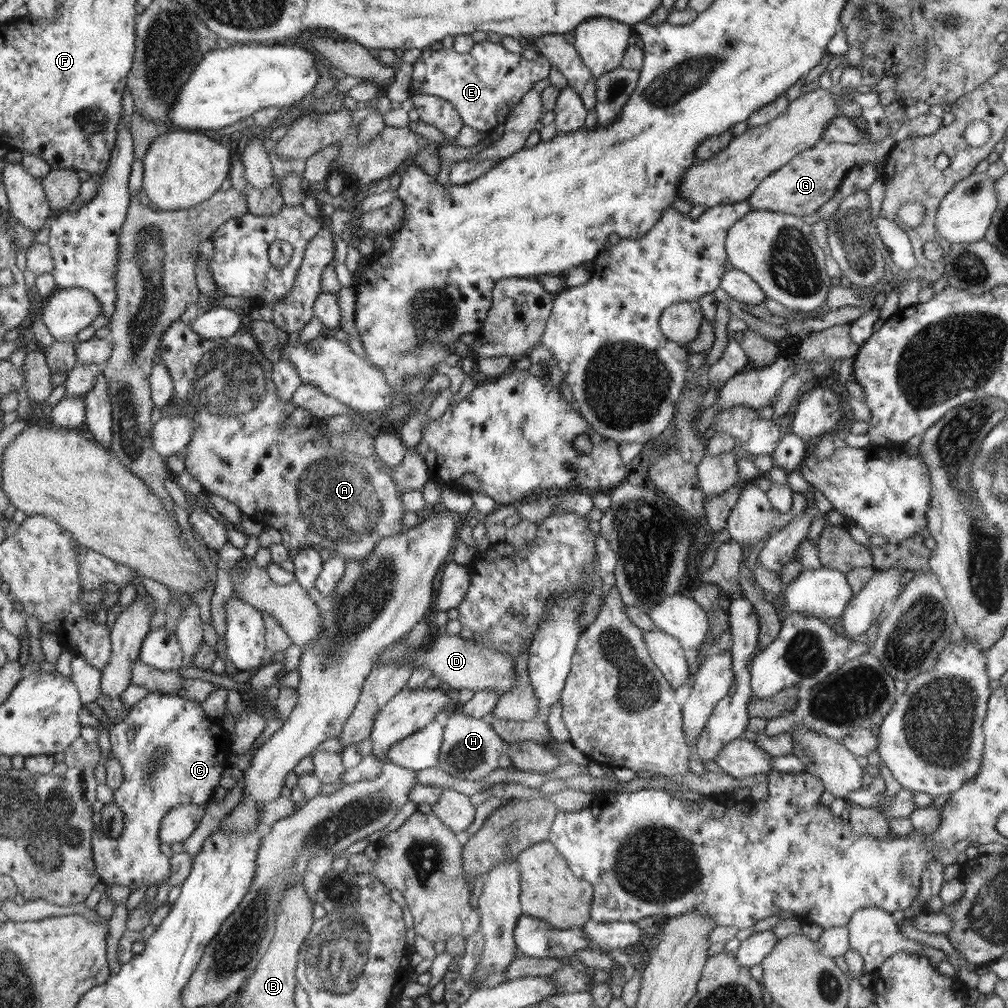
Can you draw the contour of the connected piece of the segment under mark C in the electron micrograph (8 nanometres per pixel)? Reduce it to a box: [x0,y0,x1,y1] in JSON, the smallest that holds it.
[92,693,231,891]

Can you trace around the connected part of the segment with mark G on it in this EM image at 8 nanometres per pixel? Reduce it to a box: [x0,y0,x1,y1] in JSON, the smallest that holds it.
[747,134,895,217]

